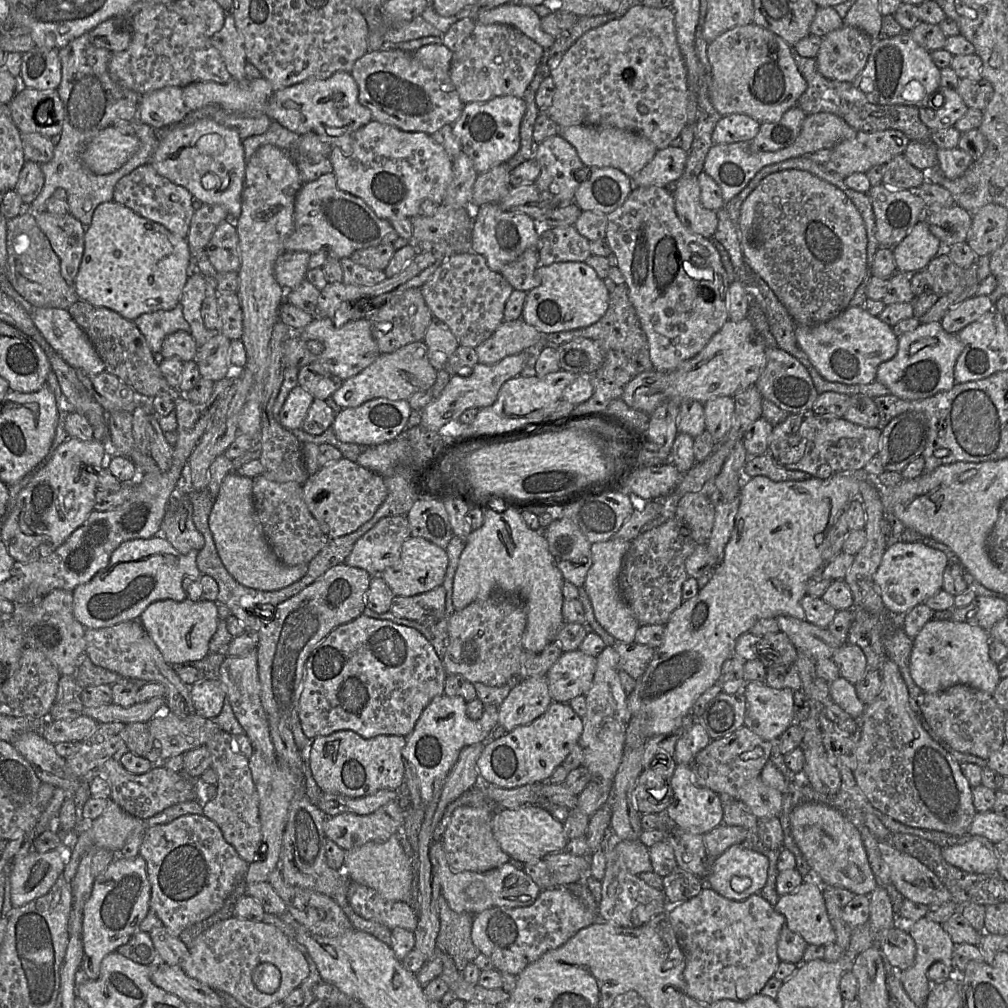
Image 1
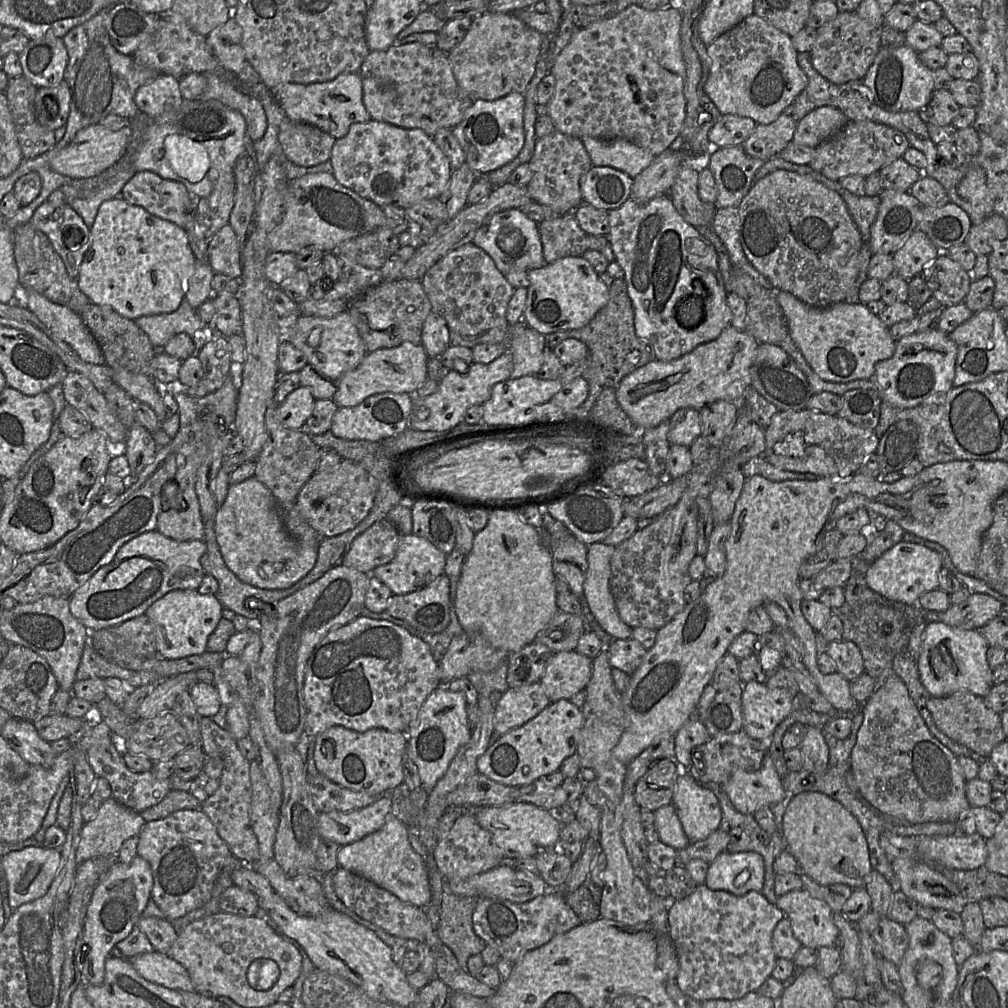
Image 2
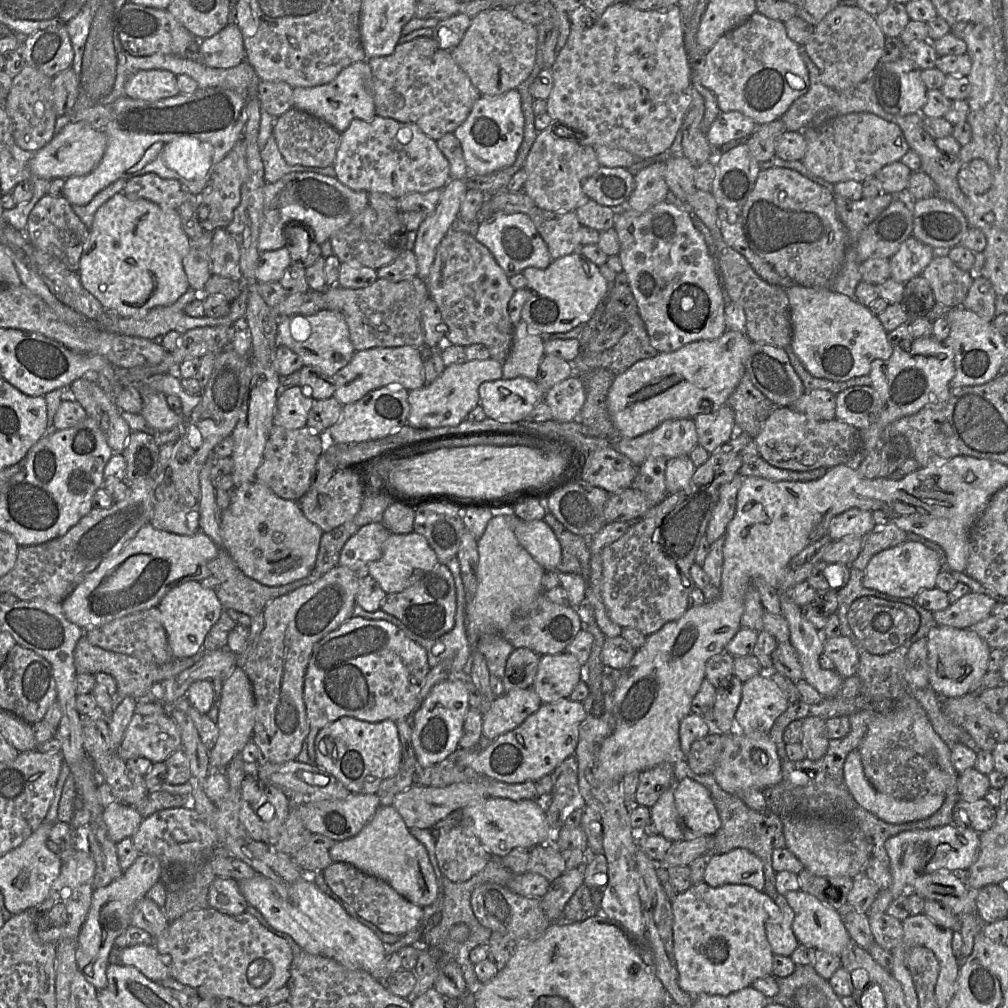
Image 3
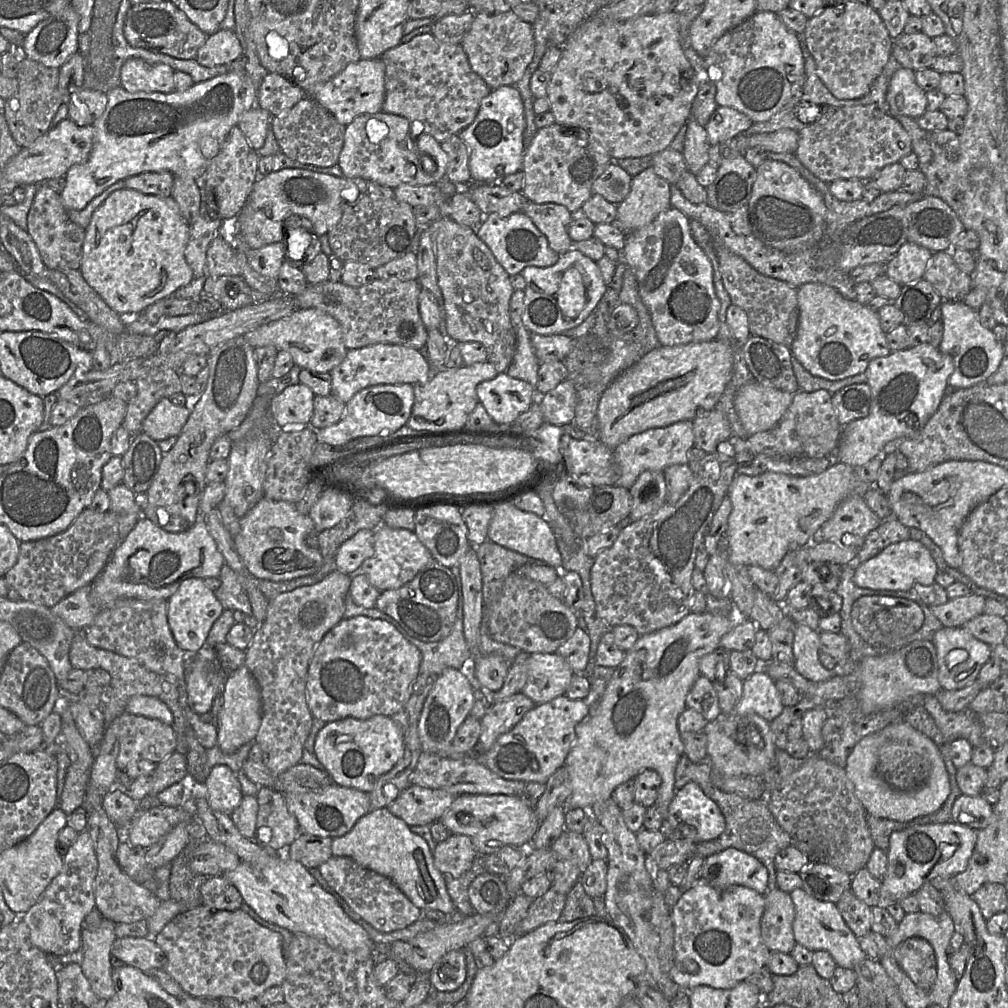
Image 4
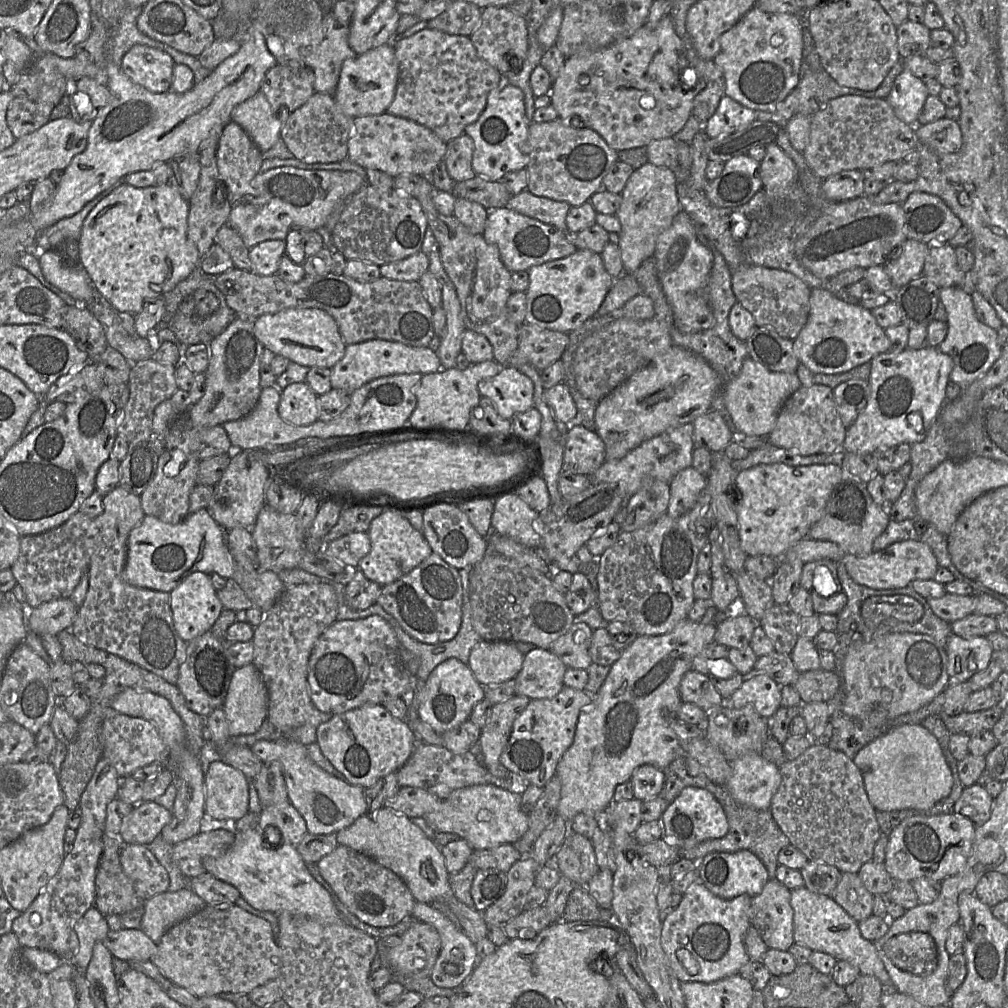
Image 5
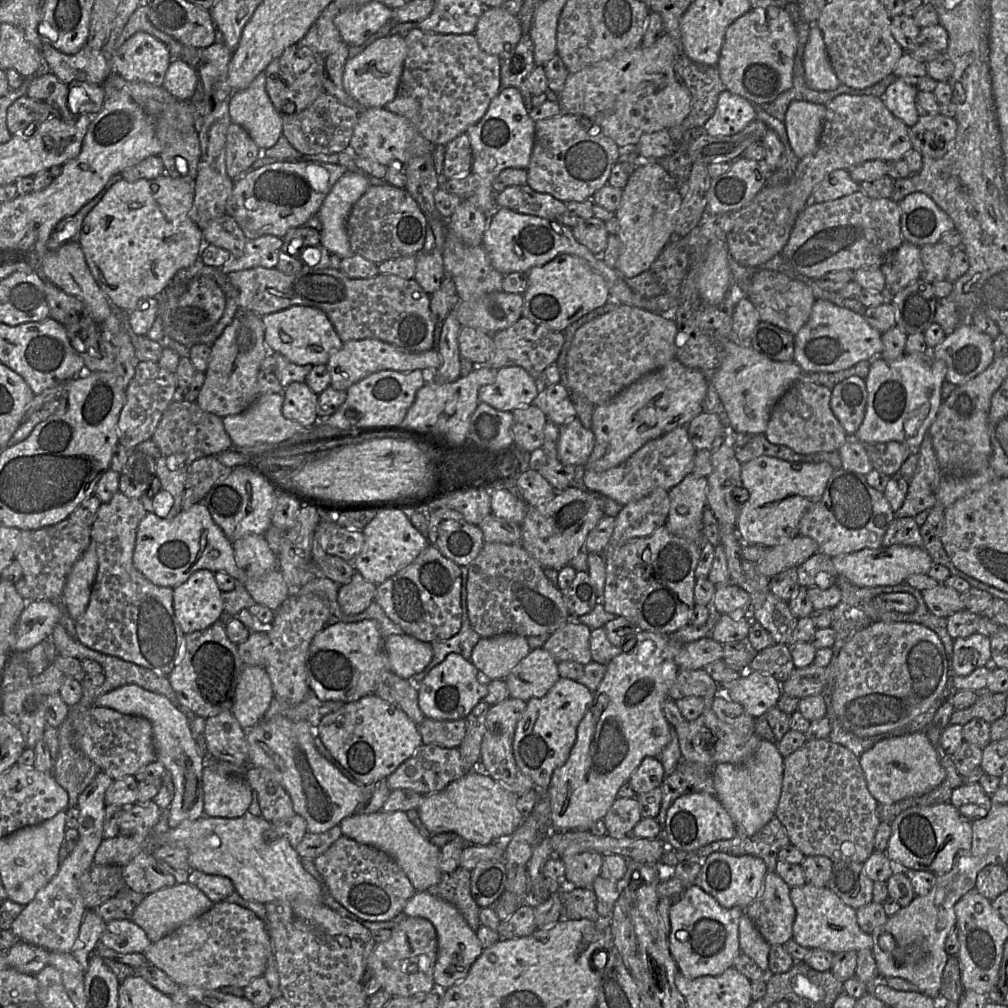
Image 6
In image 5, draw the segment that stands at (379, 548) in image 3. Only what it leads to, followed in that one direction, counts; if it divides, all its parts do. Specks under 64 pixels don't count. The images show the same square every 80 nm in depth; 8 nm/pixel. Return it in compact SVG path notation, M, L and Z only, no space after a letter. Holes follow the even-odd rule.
M355 532L335 539L324 546L324 552L350 569L357 569L360 560L371 549L368 533Z

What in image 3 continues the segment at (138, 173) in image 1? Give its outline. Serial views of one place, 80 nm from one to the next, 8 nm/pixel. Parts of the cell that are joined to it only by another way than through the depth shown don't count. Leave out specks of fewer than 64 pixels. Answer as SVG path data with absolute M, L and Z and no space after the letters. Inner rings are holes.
M149 172L128 179L122 192L129 199L143 198L163 208L178 210L184 188L176 179L164 179Z

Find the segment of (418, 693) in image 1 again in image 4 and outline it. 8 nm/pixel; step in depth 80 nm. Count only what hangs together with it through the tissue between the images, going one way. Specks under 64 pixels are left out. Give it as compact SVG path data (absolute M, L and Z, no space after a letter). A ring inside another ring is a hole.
M366 616L343 618L316 646L307 674L307 703L313 718L324 722L347 717L368 719L375 715L392 716L405 710L419 676L421 652L388 621Z

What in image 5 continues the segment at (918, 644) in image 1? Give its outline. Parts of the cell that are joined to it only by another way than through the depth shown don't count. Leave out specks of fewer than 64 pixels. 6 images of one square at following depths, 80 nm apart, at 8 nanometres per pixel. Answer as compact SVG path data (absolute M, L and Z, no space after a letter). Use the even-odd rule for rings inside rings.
M951 634L946 642L947 673L950 683L967 682L974 674L984 670L993 659L993 649L984 636L965 639Z

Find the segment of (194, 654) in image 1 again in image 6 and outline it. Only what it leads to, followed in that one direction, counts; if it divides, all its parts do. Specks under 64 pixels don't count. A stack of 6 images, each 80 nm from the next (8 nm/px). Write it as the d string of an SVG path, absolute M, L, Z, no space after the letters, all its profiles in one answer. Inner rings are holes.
M198 569L185 582L172 589L174 616L184 634L209 627L223 612L221 591L215 582L214 572L210 570Z

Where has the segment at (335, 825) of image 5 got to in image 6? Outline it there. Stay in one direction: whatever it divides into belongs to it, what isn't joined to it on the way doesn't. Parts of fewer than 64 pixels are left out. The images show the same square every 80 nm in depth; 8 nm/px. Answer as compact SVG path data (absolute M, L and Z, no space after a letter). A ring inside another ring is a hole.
M286 717L263 718L246 730L249 744L249 763L269 770L276 776L291 797L295 812L307 822L310 833L323 833L340 825L343 819L356 813L363 798L363 786L348 780L315 746L318 727L313 729L306 721L292 721Z

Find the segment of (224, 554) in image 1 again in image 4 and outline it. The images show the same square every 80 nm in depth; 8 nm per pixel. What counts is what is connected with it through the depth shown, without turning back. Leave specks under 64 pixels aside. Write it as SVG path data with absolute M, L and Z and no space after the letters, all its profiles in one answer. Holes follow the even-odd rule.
M262 497L242 518L240 531L233 537L238 555L248 571L258 579L273 582L289 581L312 575L324 564L319 549L306 544L306 537L315 531L309 515L301 514L295 504Z

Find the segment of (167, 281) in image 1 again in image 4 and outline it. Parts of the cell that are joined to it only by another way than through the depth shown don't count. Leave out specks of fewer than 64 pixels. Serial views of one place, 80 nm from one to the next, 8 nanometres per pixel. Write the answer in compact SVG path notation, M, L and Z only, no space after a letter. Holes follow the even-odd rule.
M124 187L111 193L93 212L85 228L80 272L113 311L120 316L138 316L148 306L171 296L194 278L185 260L188 239L189 224L181 216L179 206L172 196L162 198Z

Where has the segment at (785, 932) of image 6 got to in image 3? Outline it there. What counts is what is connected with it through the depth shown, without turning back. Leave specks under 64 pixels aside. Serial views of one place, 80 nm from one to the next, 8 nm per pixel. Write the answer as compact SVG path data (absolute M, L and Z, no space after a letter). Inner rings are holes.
M778 893L773 900L780 908L780 915L766 922L766 937L775 955L790 956L800 944L792 929L794 911L783 895Z

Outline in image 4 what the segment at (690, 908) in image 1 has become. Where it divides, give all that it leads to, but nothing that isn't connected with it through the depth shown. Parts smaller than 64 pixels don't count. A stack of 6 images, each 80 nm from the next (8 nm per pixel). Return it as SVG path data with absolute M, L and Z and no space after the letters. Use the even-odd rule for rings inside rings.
M700 879L685 891L671 908L674 926L674 964L669 972L671 979L685 991L699 985L717 989L730 989L748 976L766 967L770 950L761 937L760 920L764 912L765 897L753 889L733 885L717 889Z

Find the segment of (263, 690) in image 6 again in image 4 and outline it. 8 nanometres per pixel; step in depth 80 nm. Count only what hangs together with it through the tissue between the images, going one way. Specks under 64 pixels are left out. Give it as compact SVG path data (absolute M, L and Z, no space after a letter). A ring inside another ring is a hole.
M242 665L230 673L223 687L223 704L217 719L217 745L230 754L255 738L261 724L262 700L260 689L249 669Z

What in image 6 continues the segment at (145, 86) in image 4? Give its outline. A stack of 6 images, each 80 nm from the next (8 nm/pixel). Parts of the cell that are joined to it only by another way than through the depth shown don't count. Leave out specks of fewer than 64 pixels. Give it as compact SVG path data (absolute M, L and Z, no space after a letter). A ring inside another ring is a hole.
M137 32L127 39L111 57L111 71L131 82L163 86L172 61L165 44L154 36Z

